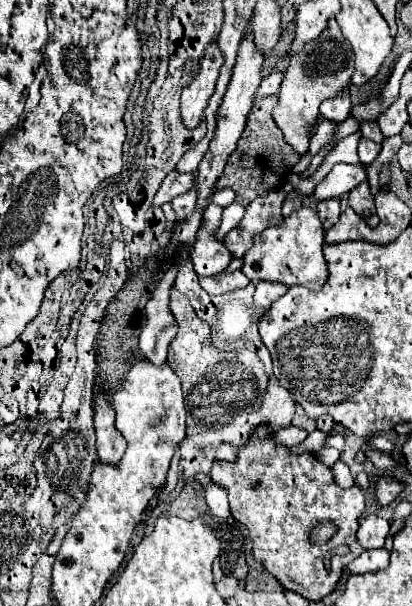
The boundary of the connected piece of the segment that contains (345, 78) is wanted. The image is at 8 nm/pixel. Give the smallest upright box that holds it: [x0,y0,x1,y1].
[273,19,355,155]

